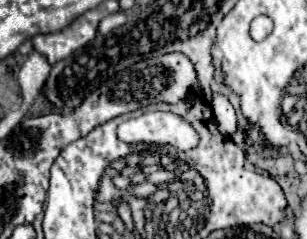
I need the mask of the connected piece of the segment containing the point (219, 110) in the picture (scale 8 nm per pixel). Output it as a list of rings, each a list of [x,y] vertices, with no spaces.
[[[214,93],[210,107],[212,107],[212,115],[214,115],[214,121],[220,129],[220,133],[232,135],[236,131],[236,111],[230,105],[230,101],[226,97],[222,97],[220,93]]]

